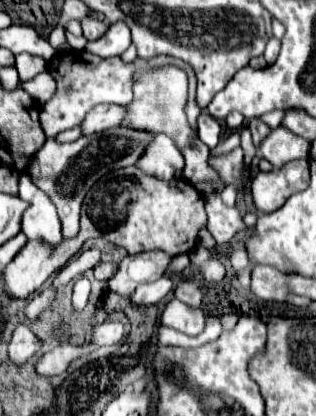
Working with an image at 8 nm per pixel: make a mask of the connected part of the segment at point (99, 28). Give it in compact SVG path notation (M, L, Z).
M84 18L82 20L82 28L84 28L84 38L86 40L96 40L98 36L106 34L108 24L106 22L100 22L96 18Z

